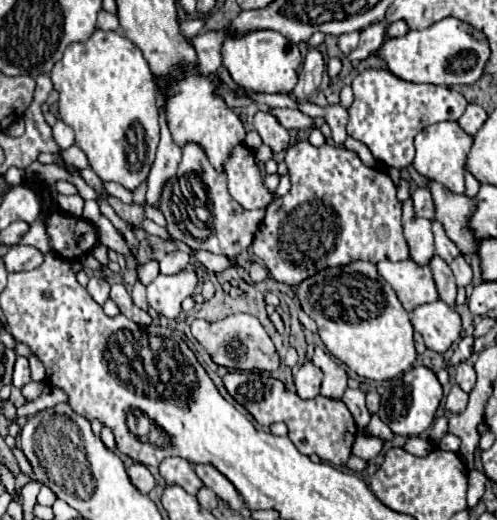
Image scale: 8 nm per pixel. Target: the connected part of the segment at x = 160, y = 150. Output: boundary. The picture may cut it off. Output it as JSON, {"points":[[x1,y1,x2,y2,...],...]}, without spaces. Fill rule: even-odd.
{"points":[[161,113,161,141,159,141,159,147,157,147,157,157,155,157,155,163,151,167,151,173,149,173,149,191,147,191,147,203,151,207,157,207,157,201,159,201,159,195,161,195,161,189,165,185,165,181,177,171,177,165,181,161,181,147,177,147,171,139,171,133,167,129,167,121]]}

